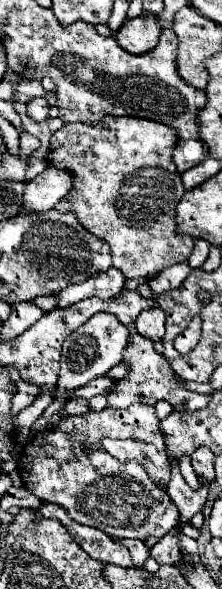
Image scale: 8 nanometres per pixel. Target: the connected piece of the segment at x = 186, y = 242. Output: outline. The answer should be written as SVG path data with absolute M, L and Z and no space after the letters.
M103 117L99 123L69 123L51 137L51 147L47 161L55 167L69 169L75 175L73 189L67 197L55 205L59 211L75 211L81 225L89 229L95 237L103 239L111 247L113 267L121 269L127 279L135 277L155 277L161 269L183 263L193 251L193 237L183 237L177 233L175 207L181 201L185 189L175 165L171 165L171 155L179 137L173 127L141 119L141 117Z

